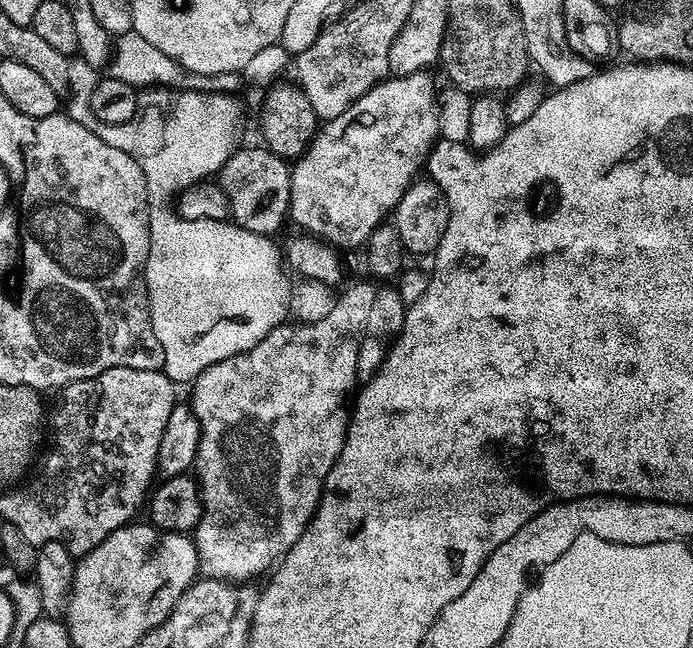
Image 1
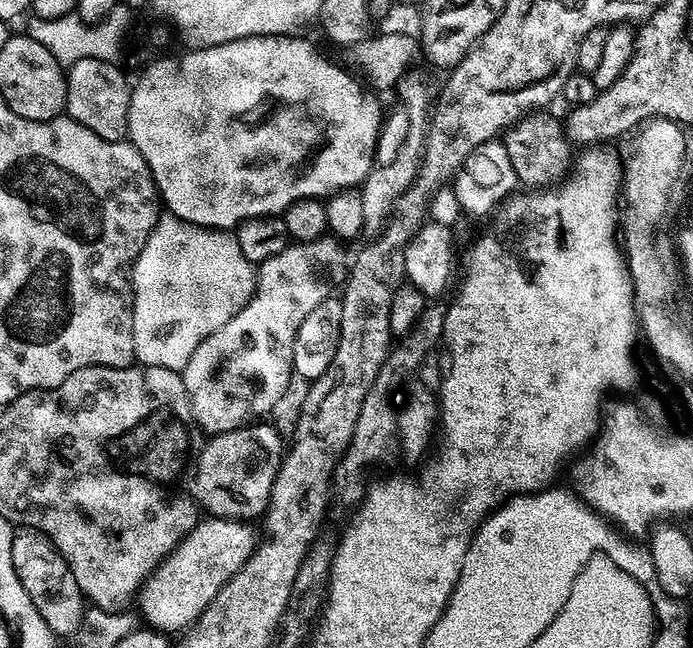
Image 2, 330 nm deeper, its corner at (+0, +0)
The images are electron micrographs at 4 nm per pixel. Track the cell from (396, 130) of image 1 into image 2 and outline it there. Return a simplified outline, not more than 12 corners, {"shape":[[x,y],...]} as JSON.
{"shape":[[325,234],[259,265],[256,295],[182,370],[208,434],[264,418],[294,340],[347,281]]}

